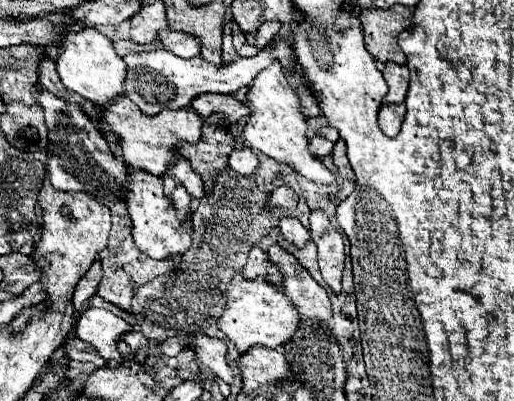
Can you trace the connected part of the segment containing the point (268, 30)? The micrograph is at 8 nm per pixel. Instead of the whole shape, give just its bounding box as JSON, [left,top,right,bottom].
[246,21,280,49]

